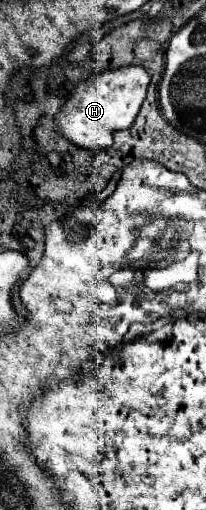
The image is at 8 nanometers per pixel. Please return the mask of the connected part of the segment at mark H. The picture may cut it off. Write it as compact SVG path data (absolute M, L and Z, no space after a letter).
M138 65L104 71L80 83L70 101L64 105L64 111L56 117L58 133L84 149L108 149L112 145L112 133L118 129L128 129L134 123L146 99L148 85L150 75L144 67Z

